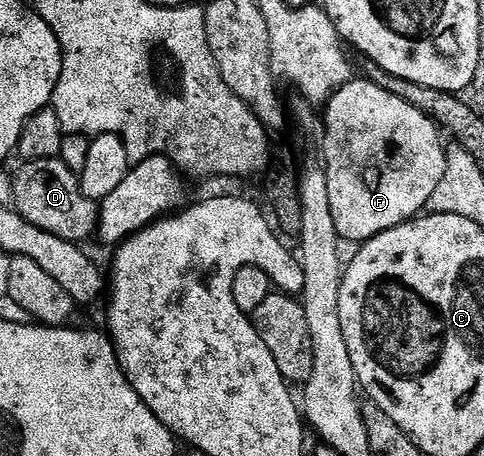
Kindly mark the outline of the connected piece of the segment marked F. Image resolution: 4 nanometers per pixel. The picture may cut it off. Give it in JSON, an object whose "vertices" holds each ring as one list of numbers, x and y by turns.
{"vertices":[[353,78,332,93,326,107,323,109,322,119,324,121,324,134,322,137,324,149,322,149,322,155,326,162,328,181,330,182,330,210,334,210,334,226,341,241,356,240,355,242,363,242,373,240,378,234,382,234,399,224,406,223,407,220,421,215,427,209,430,194,434,194,434,190,438,190,438,182,442,182,442,174,446,174,446,140,432,117,415,108,410,102,398,98,398,94,390,94,390,90,378,86,373,80]]}

